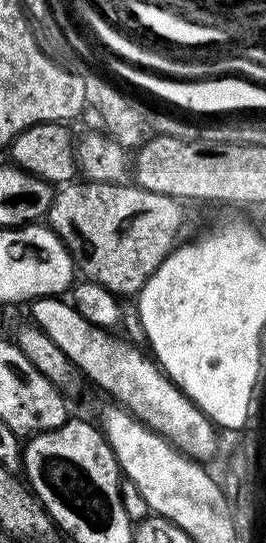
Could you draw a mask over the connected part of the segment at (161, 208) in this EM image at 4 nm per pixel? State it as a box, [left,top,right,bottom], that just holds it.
[47,182,177,297]

